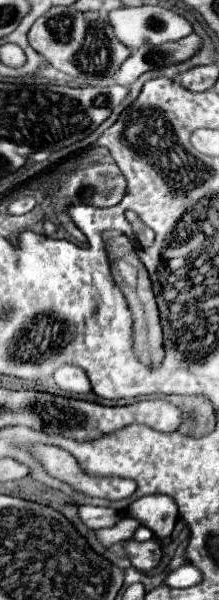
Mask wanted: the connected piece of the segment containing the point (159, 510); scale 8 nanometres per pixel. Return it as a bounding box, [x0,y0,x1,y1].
[126,494,178,538]

